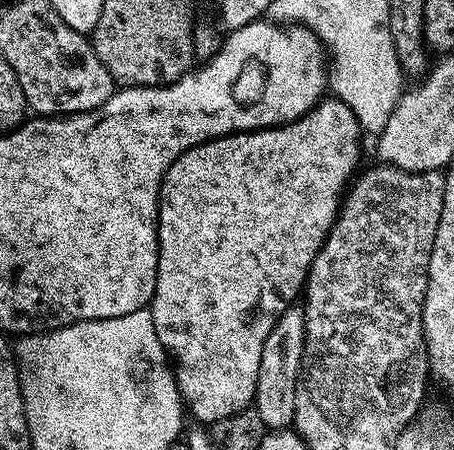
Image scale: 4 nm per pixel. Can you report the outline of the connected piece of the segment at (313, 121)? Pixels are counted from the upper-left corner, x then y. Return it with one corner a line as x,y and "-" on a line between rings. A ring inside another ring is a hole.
326,97
294,123
284,123
282,127
265,127
261,131
241,131
237,135
224,135
218,139
212,139
199,144
198,147
187,149
173,162
171,169
167,169
161,182
161,192
157,202
159,269
151,310
155,321
155,333
159,333
159,341
165,346
165,354
171,360
184,406
188,414
190,411
197,418
194,420
200,424
212,425
253,407
255,389
259,381
259,361
263,358
263,341
267,341
267,333
271,333
277,318
289,307
294,306
302,294
315,257
321,246
325,244
329,230
337,222
343,206
343,196
358,170
357,162
361,159
361,138
363,138
363,132
355,113
351,113
351,109
341,99

